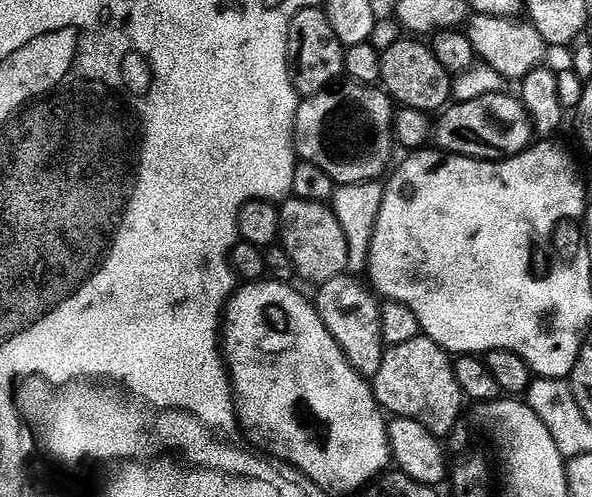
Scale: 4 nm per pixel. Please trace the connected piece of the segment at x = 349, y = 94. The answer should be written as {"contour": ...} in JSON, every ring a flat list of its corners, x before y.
{"contour":[[345,82,318,96,302,99,297,105,297,155,304,163,327,170,334,185,381,180,390,171,393,146,395,148,395,101,380,86]]}

